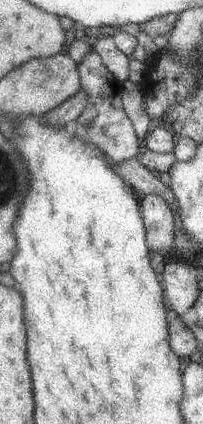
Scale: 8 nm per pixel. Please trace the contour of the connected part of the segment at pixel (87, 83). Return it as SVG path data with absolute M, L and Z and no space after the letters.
M94 49L77 64L79 86L87 94L85 104L80 114L73 120L70 130L84 142L92 143L112 161L121 163L136 155L140 143L130 119L123 111L120 92L120 82L108 72L102 59Z

